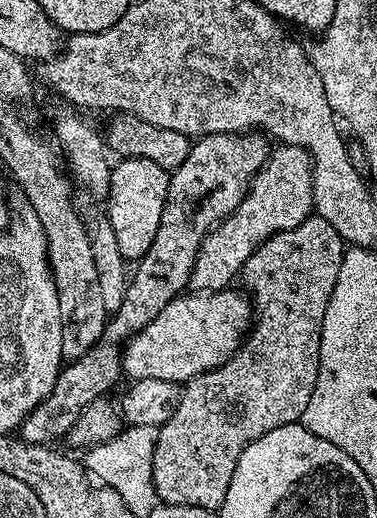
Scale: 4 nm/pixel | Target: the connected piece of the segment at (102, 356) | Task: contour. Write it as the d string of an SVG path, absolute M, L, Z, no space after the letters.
M216 133L193 140L188 157L184 157L184 165L170 175L164 213L160 213L160 229L156 229L148 253L137 260L135 267L138 268L135 271L133 268L120 309L113 312L106 324L105 338L118 344L97 343L84 353L84 357L63 366L52 393L22 423L20 436L23 441L53 444L53 439L69 434L88 405L109 396L106 394L113 389L118 375L123 374L122 347L119 345L141 333L153 319L160 317L162 309L191 286L194 262L203 239L246 200L250 184L265 167L271 150L271 140L262 133Z

